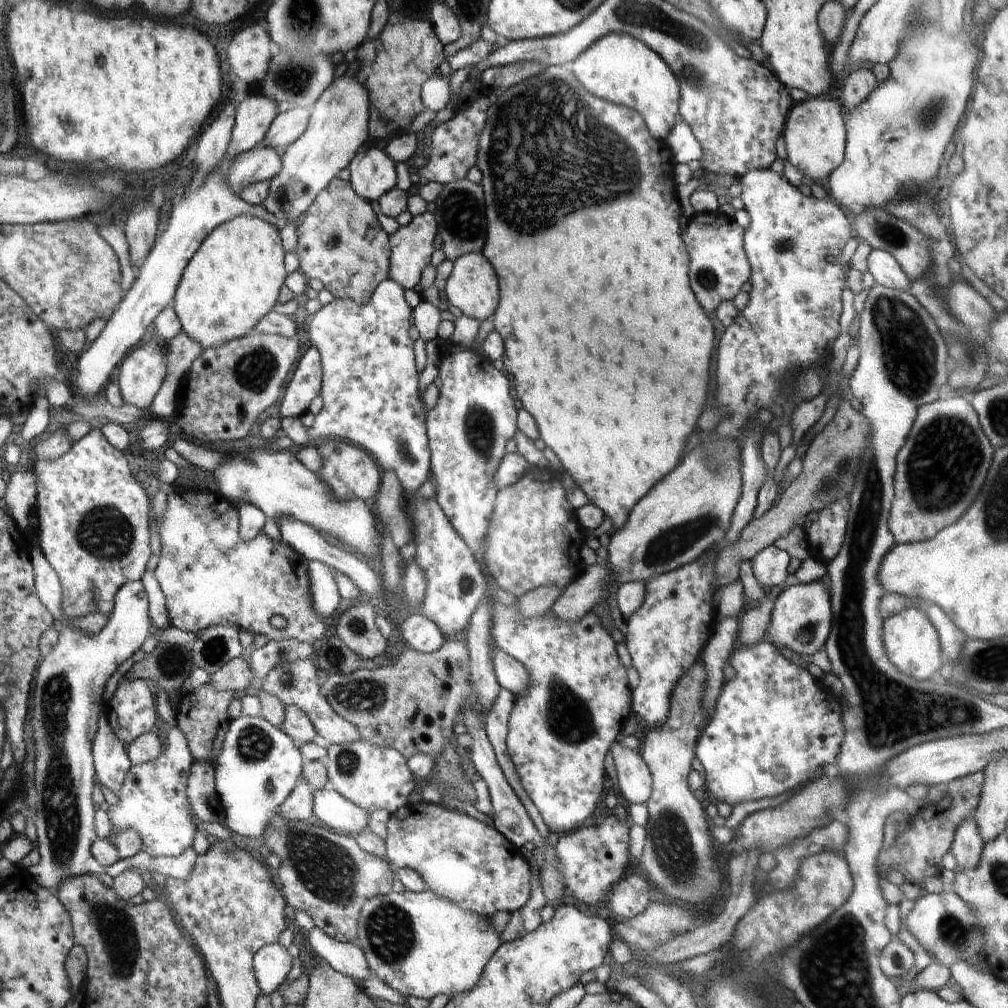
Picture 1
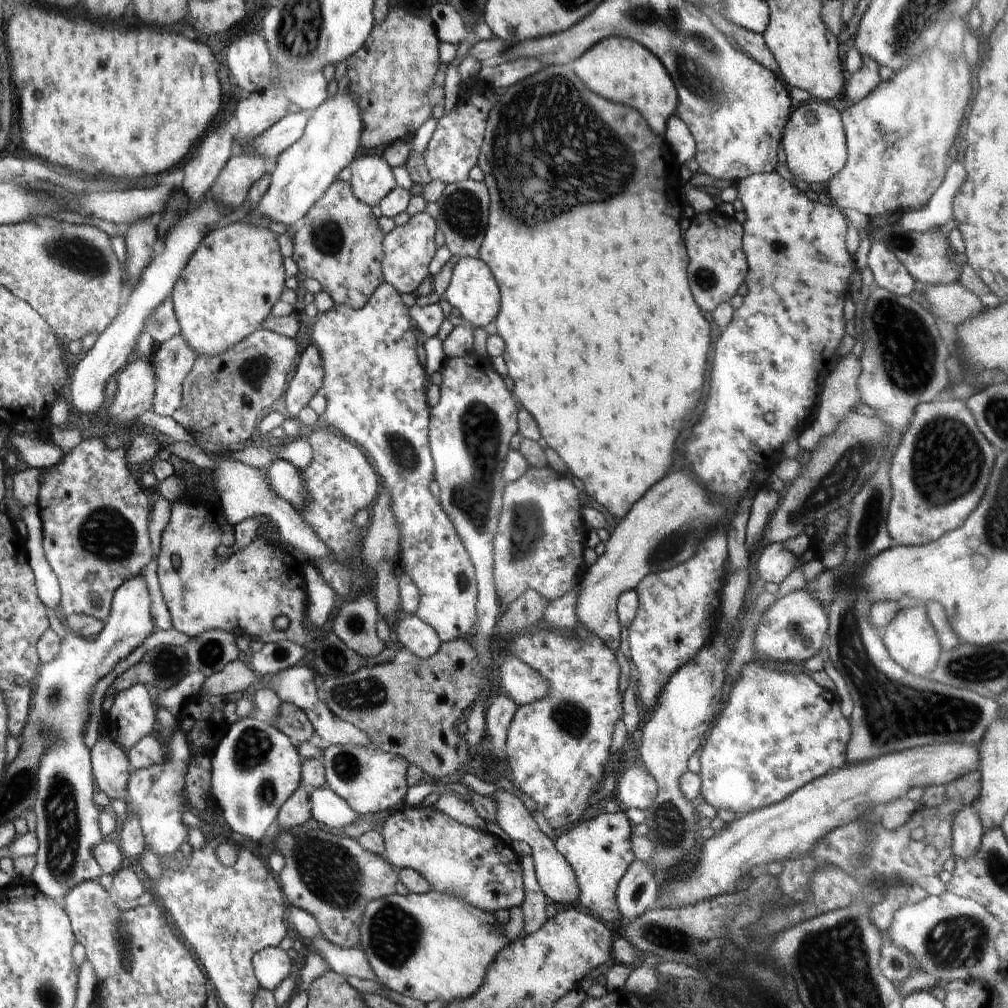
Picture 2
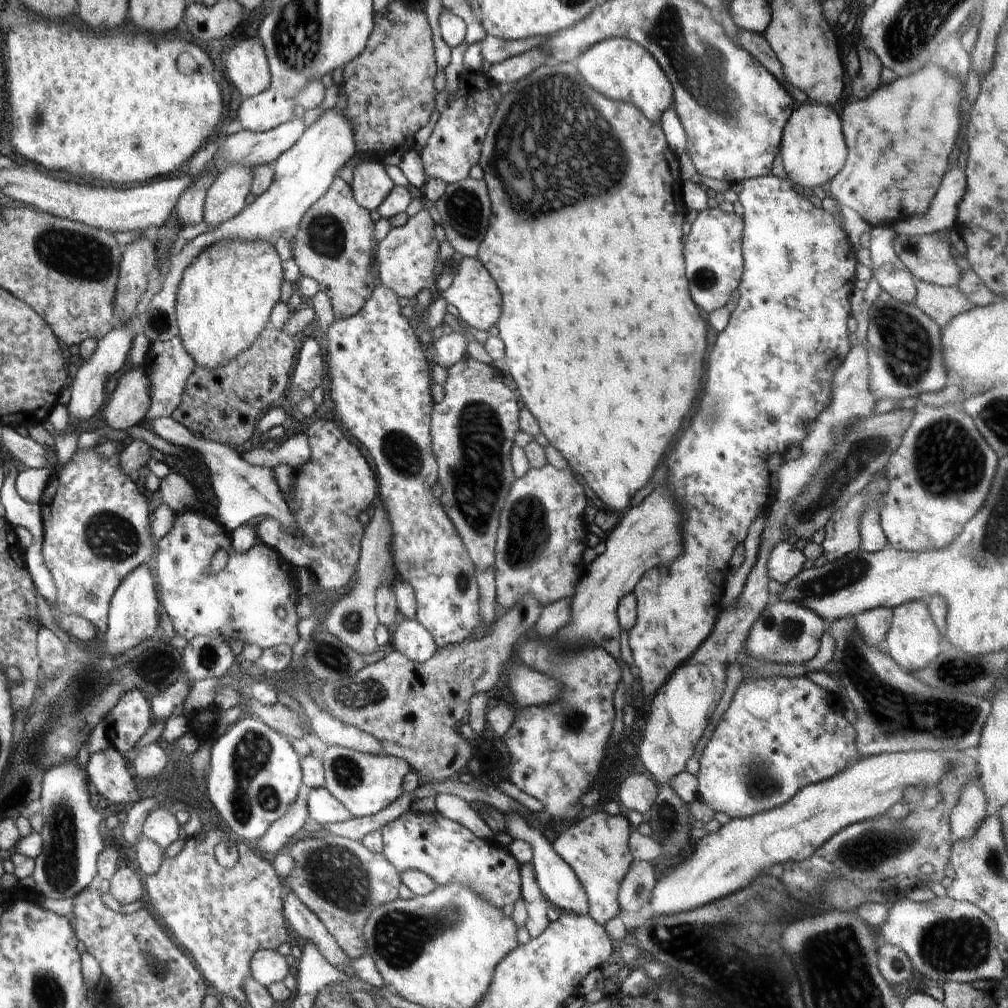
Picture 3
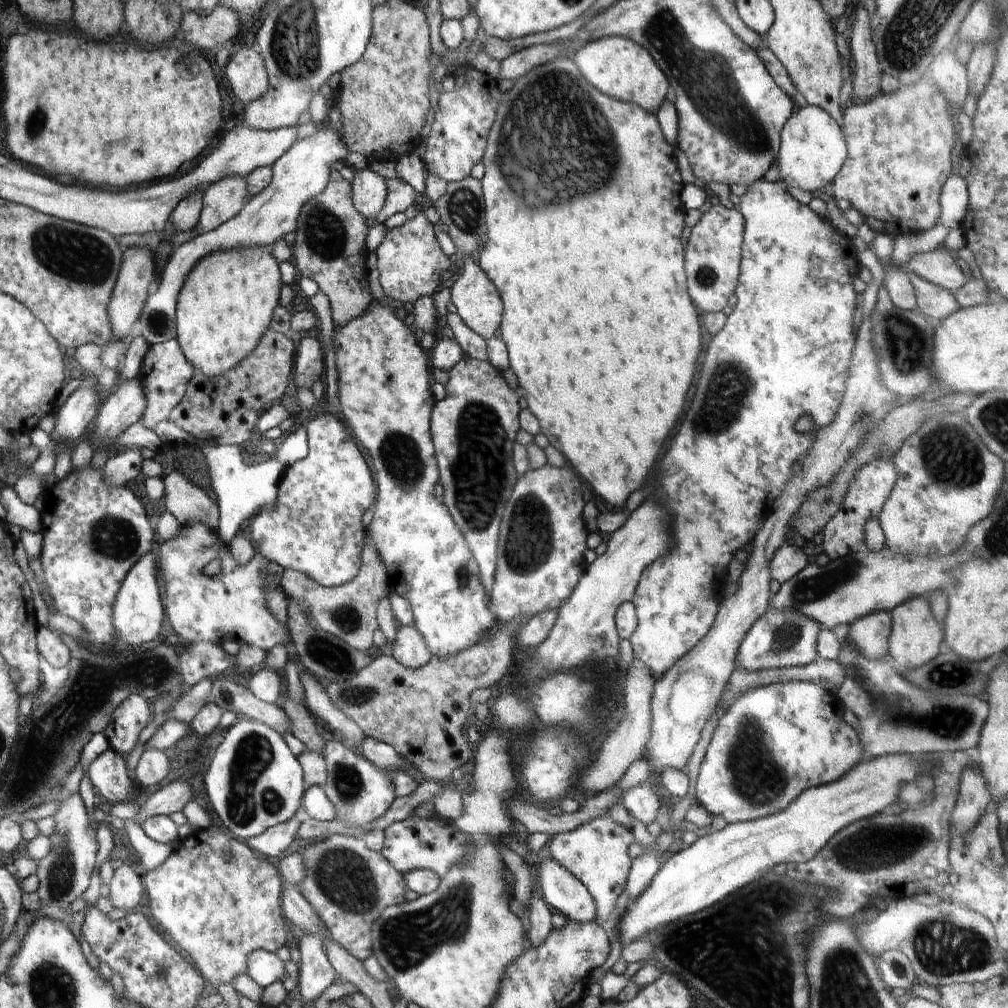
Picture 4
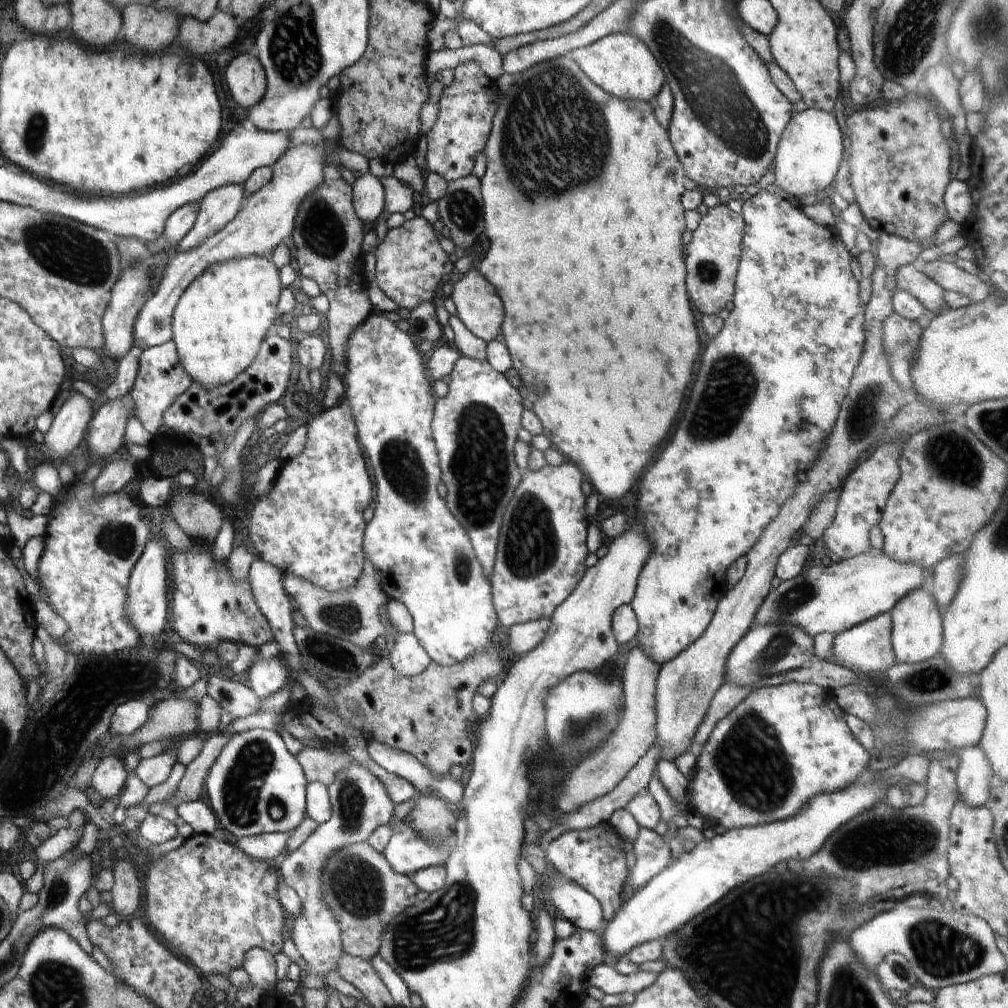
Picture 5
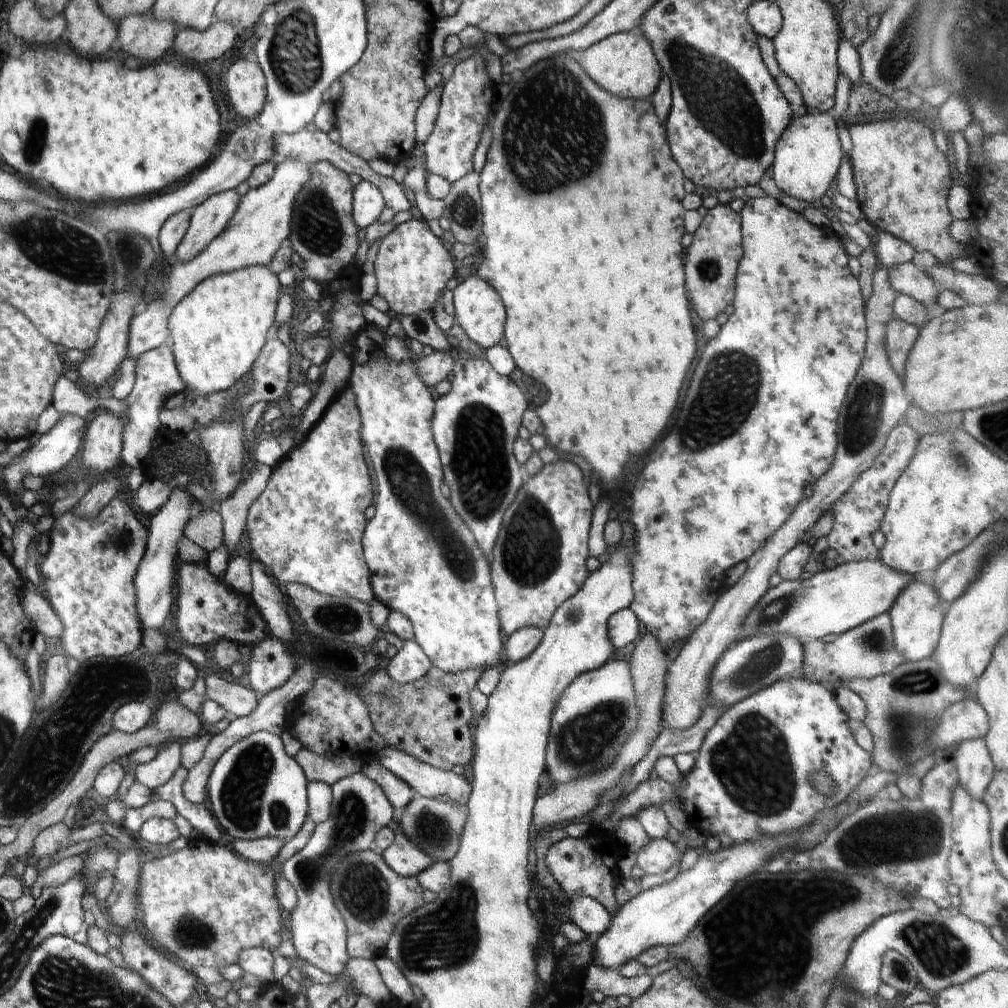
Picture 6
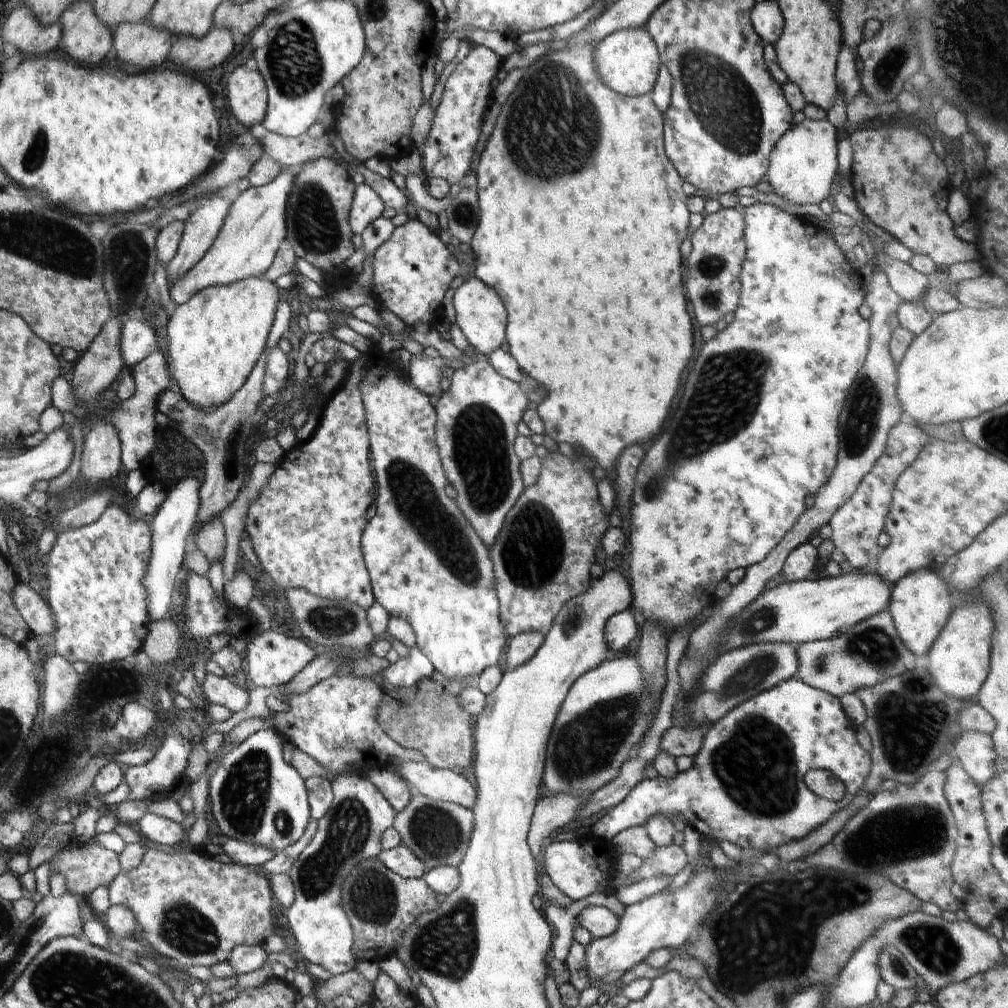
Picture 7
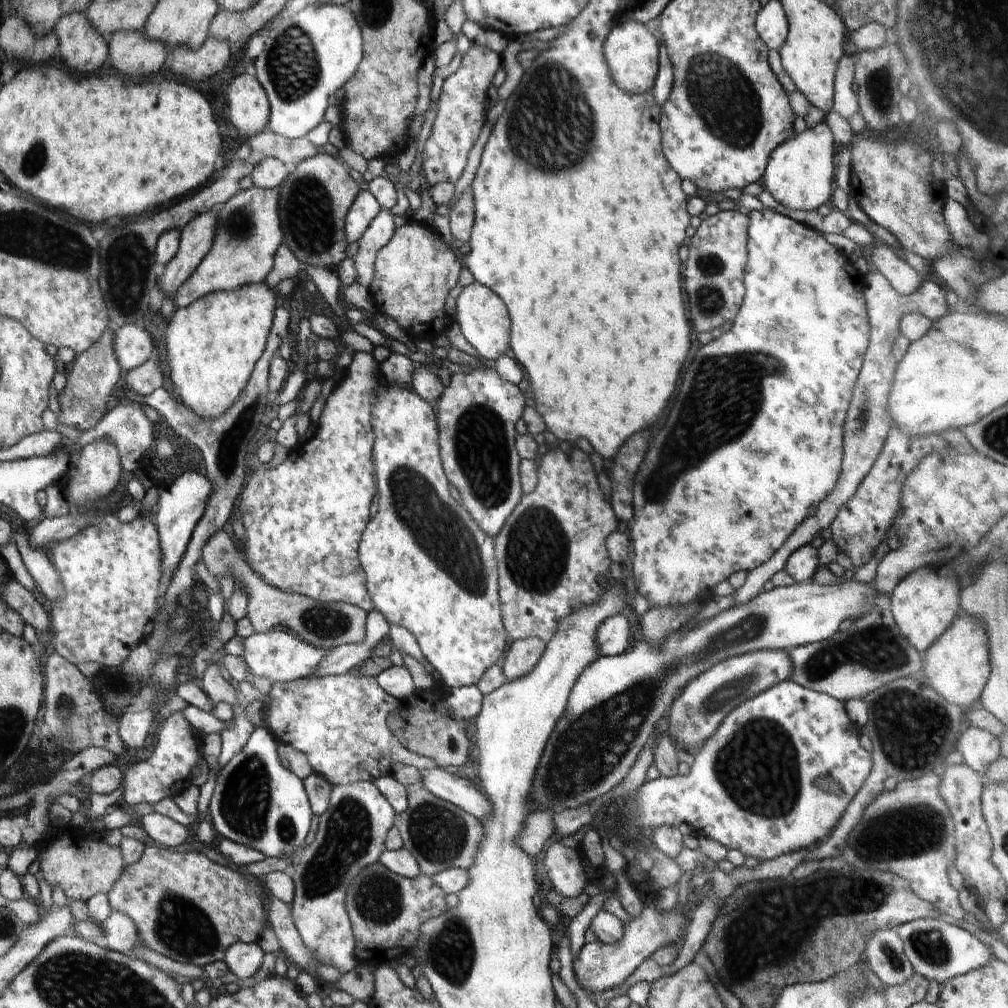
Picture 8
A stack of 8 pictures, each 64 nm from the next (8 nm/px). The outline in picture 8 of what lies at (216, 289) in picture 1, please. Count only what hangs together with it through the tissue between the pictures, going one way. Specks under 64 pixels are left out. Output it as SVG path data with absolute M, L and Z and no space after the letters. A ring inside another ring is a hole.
M262 283L260 286L242 286L234 292L206 294L204 298L194 300L188 308L175 308L165 332L166 354L175 392L188 410L204 418L218 418L232 408L232 404L240 398L240 392L246 388L256 361L264 352L279 300L277 292L272 292Z

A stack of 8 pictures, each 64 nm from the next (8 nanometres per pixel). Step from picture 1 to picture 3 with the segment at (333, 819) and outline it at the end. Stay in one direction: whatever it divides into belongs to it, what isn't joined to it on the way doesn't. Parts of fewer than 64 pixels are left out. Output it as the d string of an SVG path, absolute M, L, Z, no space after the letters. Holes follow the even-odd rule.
M326 787L312 788L306 798L306 806L309 818L316 820L318 824L340 824L350 819L348 810L338 800L334 800L334 796L326 790Z

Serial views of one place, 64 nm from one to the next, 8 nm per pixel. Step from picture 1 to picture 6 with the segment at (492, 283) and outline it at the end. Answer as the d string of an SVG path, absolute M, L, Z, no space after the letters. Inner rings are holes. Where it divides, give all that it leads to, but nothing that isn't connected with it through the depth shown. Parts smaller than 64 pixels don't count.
M477 274L460 279L460 284L453 290L453 303L456 311L454 320L464 328L468 338L473 340L483 351L496 346L504 332L504 304L498 292Z

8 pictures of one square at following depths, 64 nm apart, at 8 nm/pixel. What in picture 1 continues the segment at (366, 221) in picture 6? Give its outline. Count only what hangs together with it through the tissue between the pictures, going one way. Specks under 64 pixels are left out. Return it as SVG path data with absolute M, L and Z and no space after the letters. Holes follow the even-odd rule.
M366 144L358 149L347 166L349 182L360 198L373 202L397 186L395 166L384 149Z

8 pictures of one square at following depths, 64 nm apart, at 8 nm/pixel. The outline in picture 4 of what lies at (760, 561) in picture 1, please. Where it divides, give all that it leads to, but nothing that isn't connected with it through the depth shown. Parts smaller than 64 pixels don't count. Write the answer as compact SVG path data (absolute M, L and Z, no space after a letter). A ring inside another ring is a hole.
M782 546L776 550L770 562L770 574L780 584L798 574L808 564L808 556L804 548L797 546Z

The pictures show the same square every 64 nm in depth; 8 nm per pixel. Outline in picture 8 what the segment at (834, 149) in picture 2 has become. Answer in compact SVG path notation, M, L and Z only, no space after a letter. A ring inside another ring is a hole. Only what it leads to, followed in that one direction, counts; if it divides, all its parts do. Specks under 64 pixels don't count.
M824 120L812 129L794 133L772 151L761 184L776 202L788 209L817 211L833 194L834 169L834 138Z

